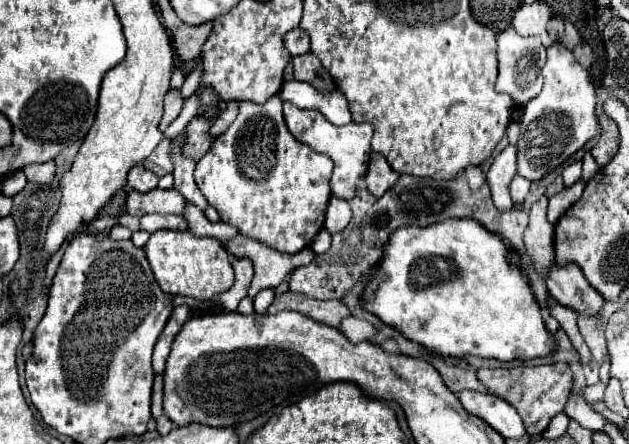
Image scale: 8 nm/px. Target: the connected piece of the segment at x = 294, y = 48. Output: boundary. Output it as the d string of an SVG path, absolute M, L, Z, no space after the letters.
M292 28L286 36L284 36L284 44L288 48L288 52L292 56L300 56L300 54L306 54L310 52L310 38L308 34L304 34L304 30L300 28Z

